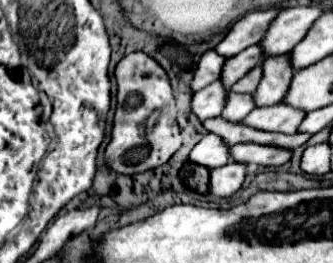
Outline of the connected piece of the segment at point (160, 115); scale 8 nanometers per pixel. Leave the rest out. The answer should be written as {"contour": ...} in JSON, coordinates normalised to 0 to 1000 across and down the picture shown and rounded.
{"contour":[[[435,198],[381,205],[351,243],[345,297],[357,335],[351,418],[315,608],[345,654],[399,669],[495,624],[550,555],[550,517],[532,471],[526,350],[502,266]]]}

